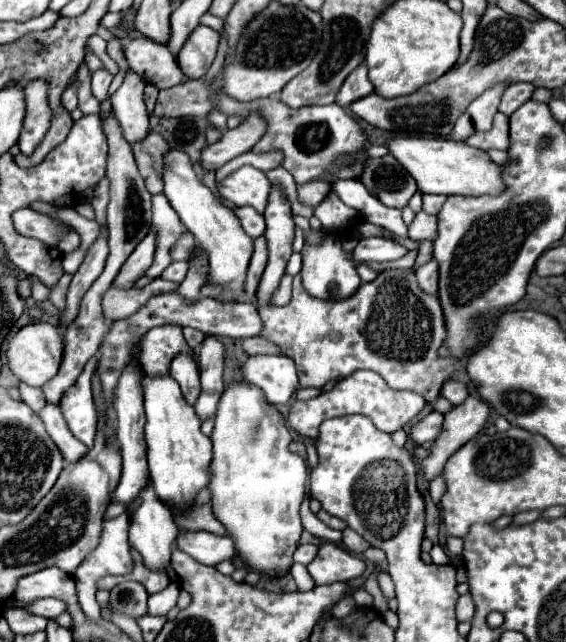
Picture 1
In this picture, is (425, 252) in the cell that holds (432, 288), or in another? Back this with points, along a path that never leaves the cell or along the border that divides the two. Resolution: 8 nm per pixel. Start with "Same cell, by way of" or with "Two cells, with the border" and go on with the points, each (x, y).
Two cells, with the border (415, 273), (416, 270), (420, 268), (420, 266), (424, 266), (424, 264), (427, 264), (428, 262), (430, 262), (430, 260), (433, 259)

